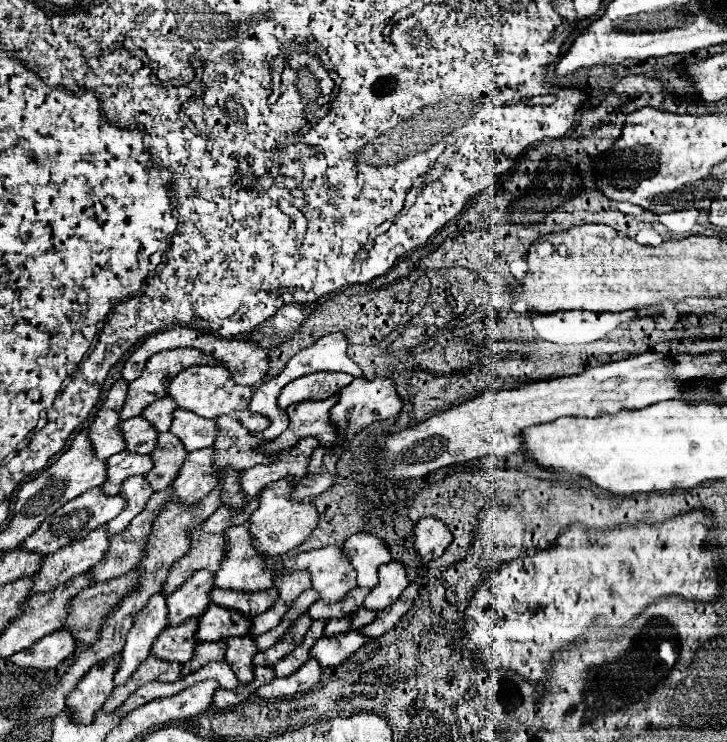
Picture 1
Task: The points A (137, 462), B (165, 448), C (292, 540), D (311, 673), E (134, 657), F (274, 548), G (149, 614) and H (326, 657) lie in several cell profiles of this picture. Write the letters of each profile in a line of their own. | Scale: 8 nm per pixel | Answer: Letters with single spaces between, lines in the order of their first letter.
A
B
C F
D
E G
H

